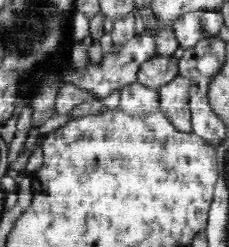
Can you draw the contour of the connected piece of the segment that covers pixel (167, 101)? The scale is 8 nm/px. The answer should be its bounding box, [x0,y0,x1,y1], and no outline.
[158,75,196,135]

